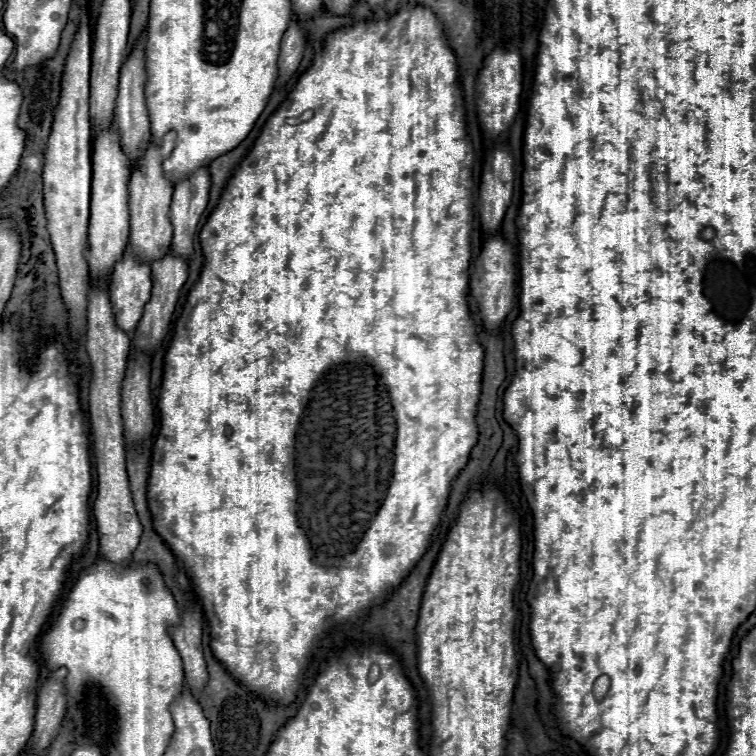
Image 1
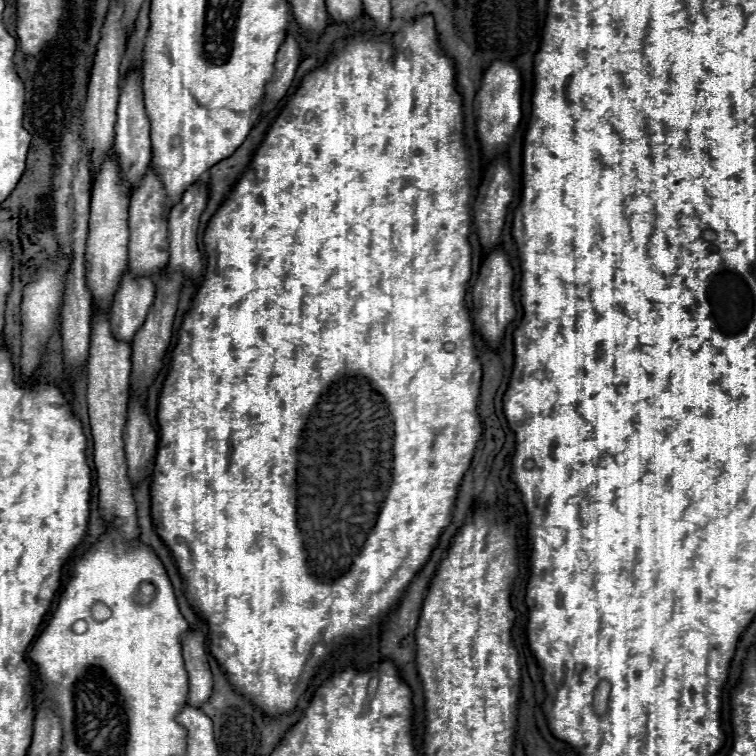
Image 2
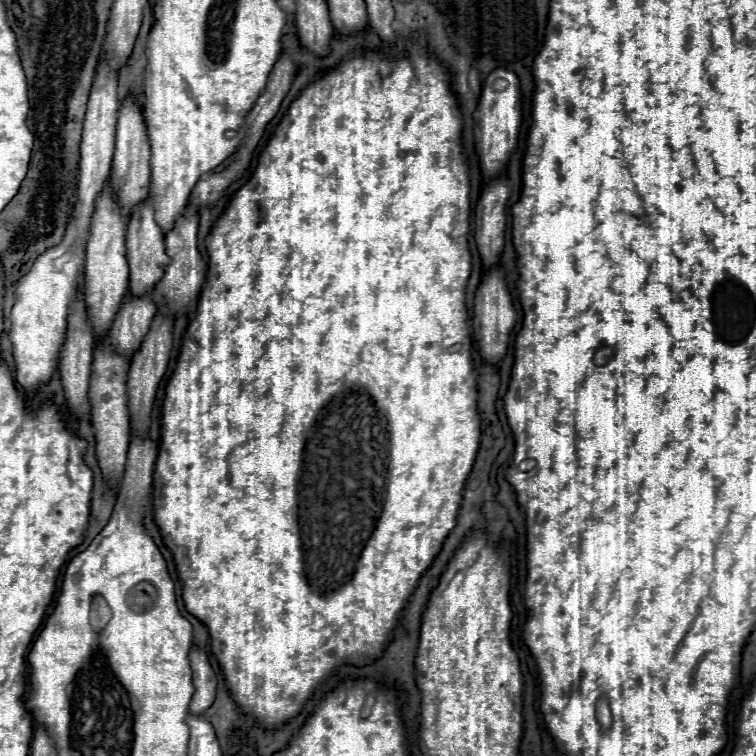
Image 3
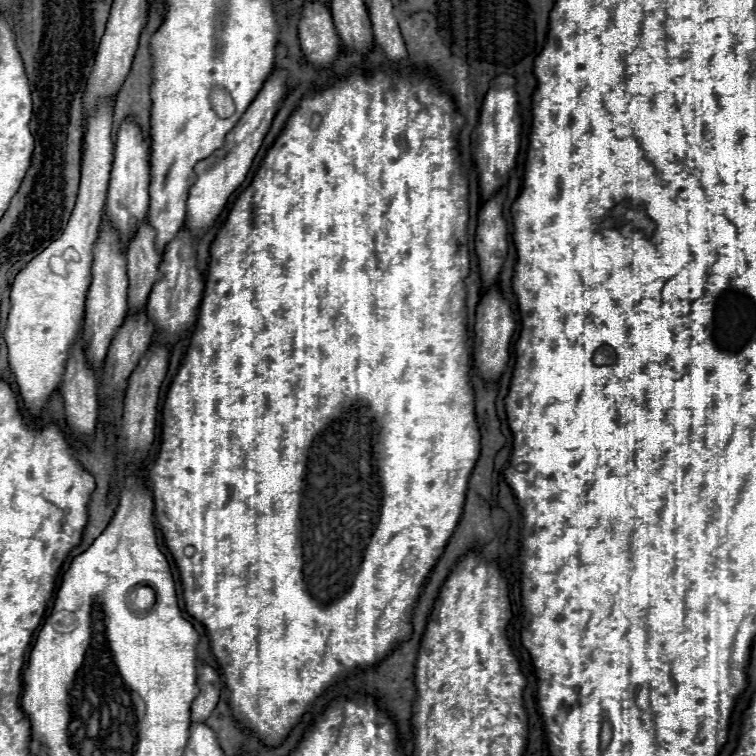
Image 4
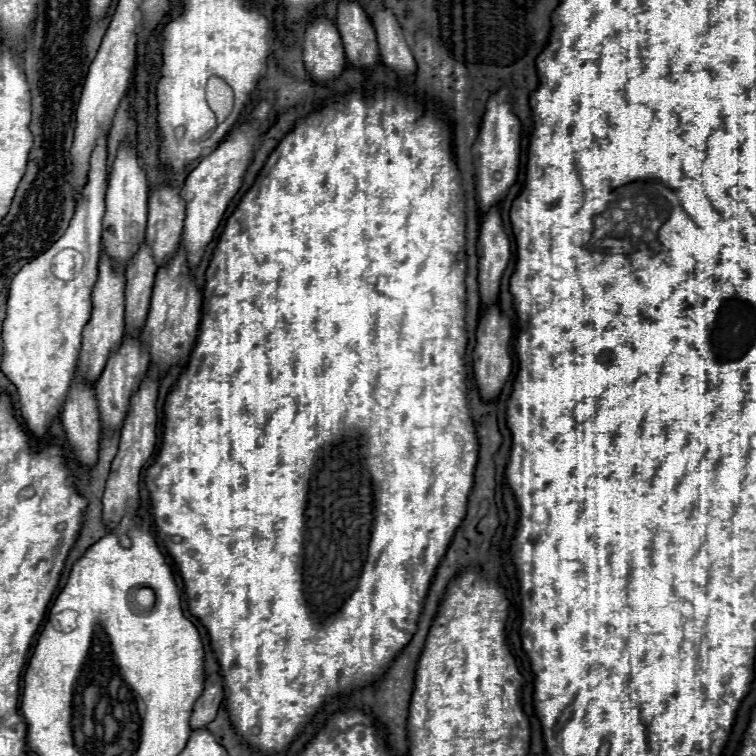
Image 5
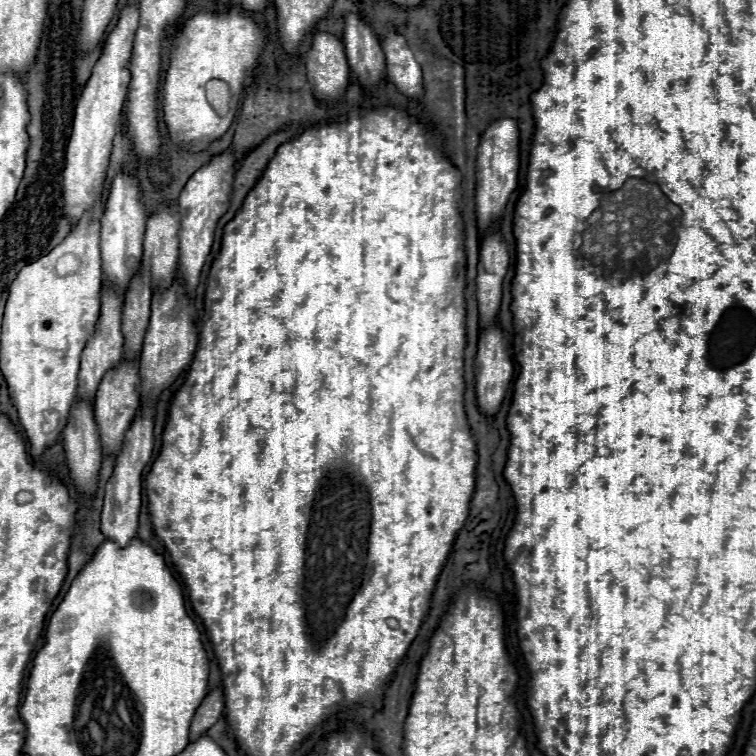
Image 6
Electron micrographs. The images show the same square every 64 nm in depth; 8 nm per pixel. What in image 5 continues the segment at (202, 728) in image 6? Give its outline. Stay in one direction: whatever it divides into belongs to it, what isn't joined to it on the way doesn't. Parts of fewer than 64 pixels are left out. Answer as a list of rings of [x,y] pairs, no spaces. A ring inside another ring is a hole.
[[[212,674],[206,678],[204,682],[204,692],[198,698],[198,702],[194,704],[194,712],[190,718],[190,726],[194,728],[206,728],[210,724],[210,720],[214,720],[220,704],[224,700],[222,694],[222,676]]]

